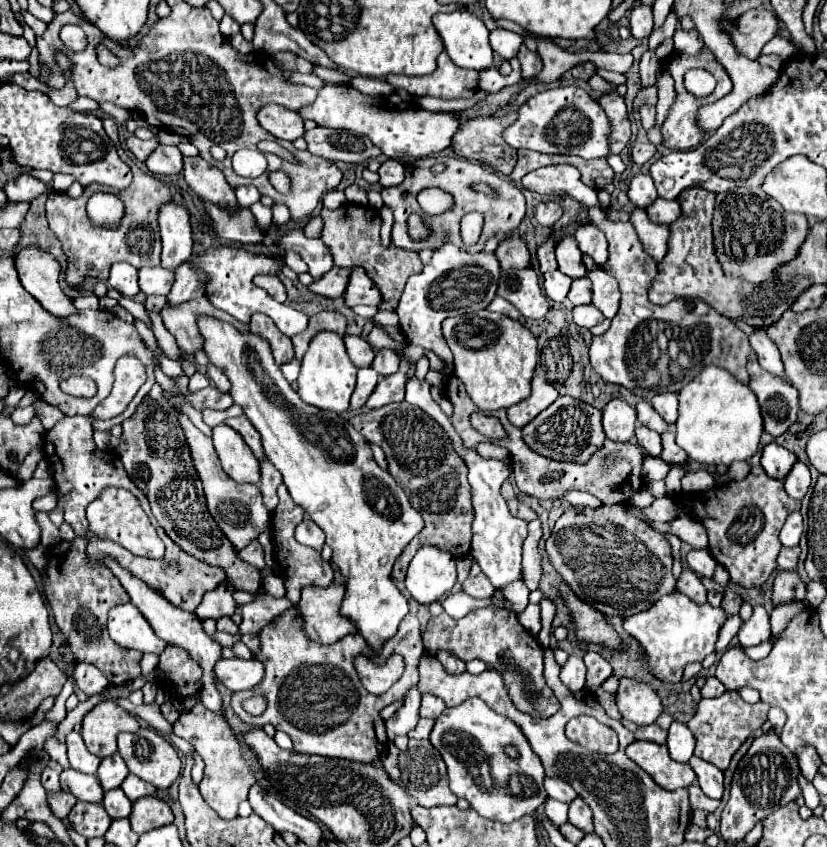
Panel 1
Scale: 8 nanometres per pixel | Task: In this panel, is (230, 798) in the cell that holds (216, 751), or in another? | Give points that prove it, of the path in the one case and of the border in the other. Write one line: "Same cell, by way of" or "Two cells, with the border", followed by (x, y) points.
Same cell, by way of (226, 774)

